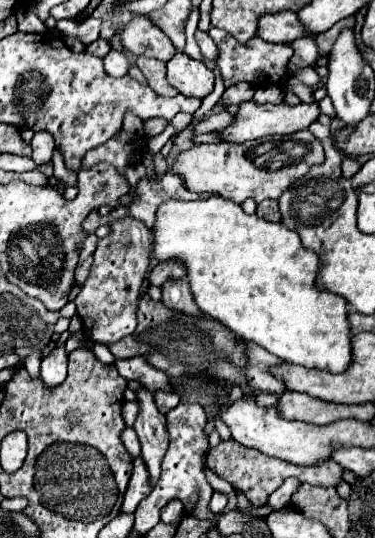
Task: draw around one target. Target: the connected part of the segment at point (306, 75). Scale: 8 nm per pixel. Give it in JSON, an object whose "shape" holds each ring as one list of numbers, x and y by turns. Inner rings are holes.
{"shape":[[314,67,298,69,298,71,294,73,294,77,298,77,302,83,306,83,306,85,310,85,310,87,316,87,318,83,322,83,322,79,320,79,320,75,316,73,316,69,314,69]]}

